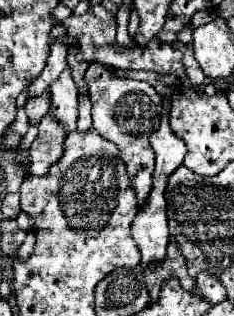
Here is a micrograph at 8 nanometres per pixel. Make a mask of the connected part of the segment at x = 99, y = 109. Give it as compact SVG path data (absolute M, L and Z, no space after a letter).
M92 62L86 70L86 84L90 90L90 102L92 102L92 120L94 130L104 140L110 140L116 144L120 158L124 160L126 172L130 176L132 188L136 192L138 204L142 206L144 200L148 200L148 192L152 190L152 172L154 172L154 152L148 142L152 130L160 126L162 116L162 102L158 92L148 82L128 80L128 78L116 78L112 72L108 72L98 62Z

